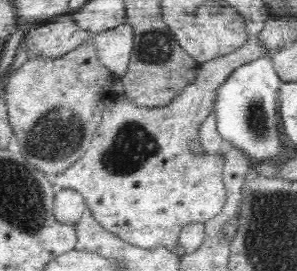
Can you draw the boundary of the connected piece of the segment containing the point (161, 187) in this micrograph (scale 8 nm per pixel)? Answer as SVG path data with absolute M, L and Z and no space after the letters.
M250 36L246 44L238 50L199 65L194 82L164 106L140 108L130 98L114 101L103 112L100 126L95 130L86 154L64 172L50 177L50 183L56 189L71 188L79 192L84 197L87 208L92 211L94 219L108 233L119 236L124 242L143 249L167 247L168 251L179 254L177 244L182 227L188 223L205 223L220 214L227 200L223 184L224 155L198 155L189 146L198 141L199 128L211 113L216 102L216 92L228 80L228 76L239 66L264 56L271 57L276 52L278 50L270 52L257 37Z

